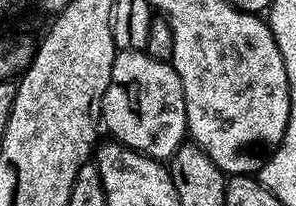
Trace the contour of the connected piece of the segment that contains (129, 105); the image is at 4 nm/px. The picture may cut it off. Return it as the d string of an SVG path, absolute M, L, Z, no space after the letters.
M142 50L142 58L148 58L148 86L144 84L142 92L106 92L102 100L102 120L105 131L107 128L117 143L166 162L188 136L184 90L173 63L157 60L146 50Z

